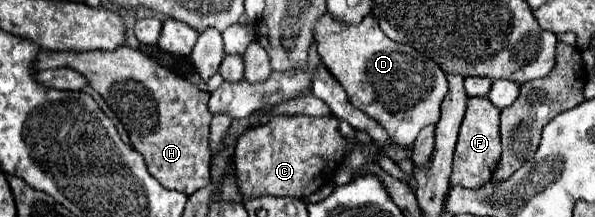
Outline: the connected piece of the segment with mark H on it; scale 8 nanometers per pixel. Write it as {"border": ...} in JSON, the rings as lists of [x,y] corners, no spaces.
{"border":[[[121,47],[119,51],[89,51],[89,53],[53,53],[47,57],[43,51],[37,57],[37,69],[51,69],[51,67],[71,67],[83,73],[89,79],[89,85],[107,101],[113,113],[123,123],[133,149],[143,153],[149,173],[165,187],[175,189],[185,195],[193,195],[201,187],[209,183],[209,161],[211,161],[211,147],[209,147],[209,125],[213,113],[209,111],[209,93],[201,91],[191,81],[175,75],[167,67],[159,65],[155,59],[147,57],[139,49]]]}

